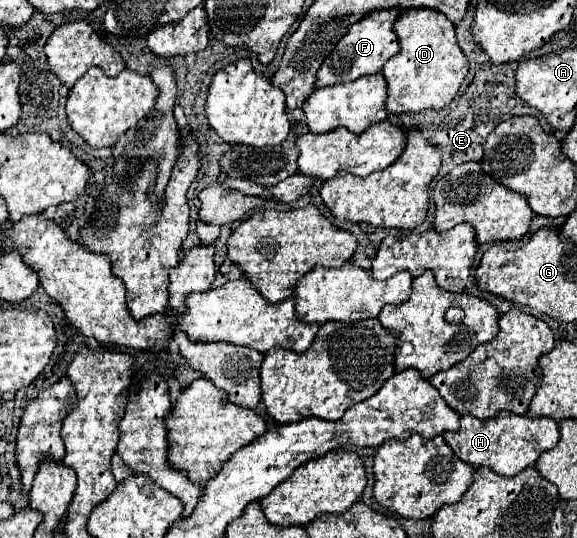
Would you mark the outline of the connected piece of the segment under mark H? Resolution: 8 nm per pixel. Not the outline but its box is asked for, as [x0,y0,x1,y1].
[444,412,560,476]

